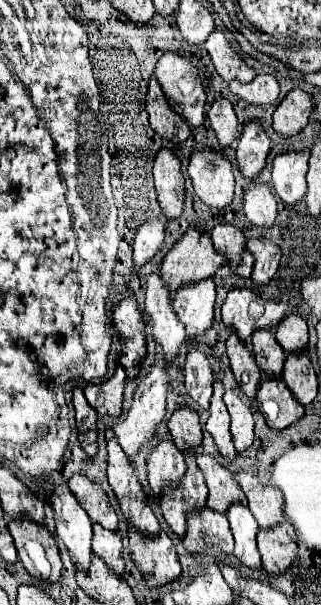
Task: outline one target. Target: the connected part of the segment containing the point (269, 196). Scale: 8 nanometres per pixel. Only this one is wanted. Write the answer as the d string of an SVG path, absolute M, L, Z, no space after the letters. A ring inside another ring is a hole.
M254 180L244 190L244 212L246 218L258 228L270 228L276 220L276 198L268 184Z

